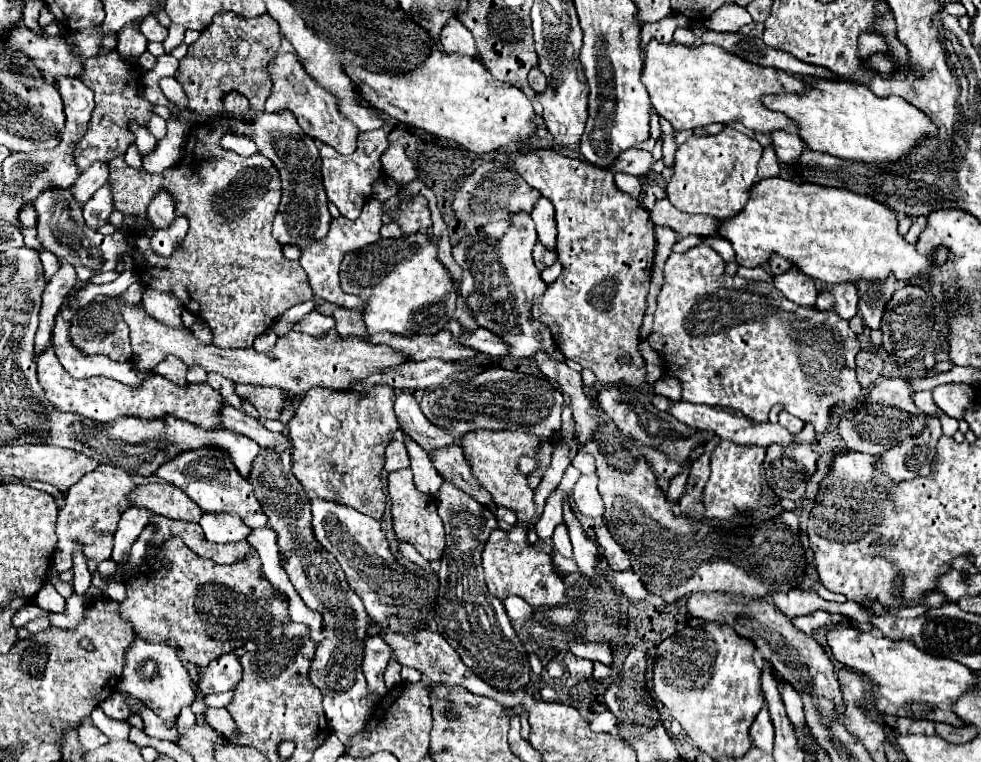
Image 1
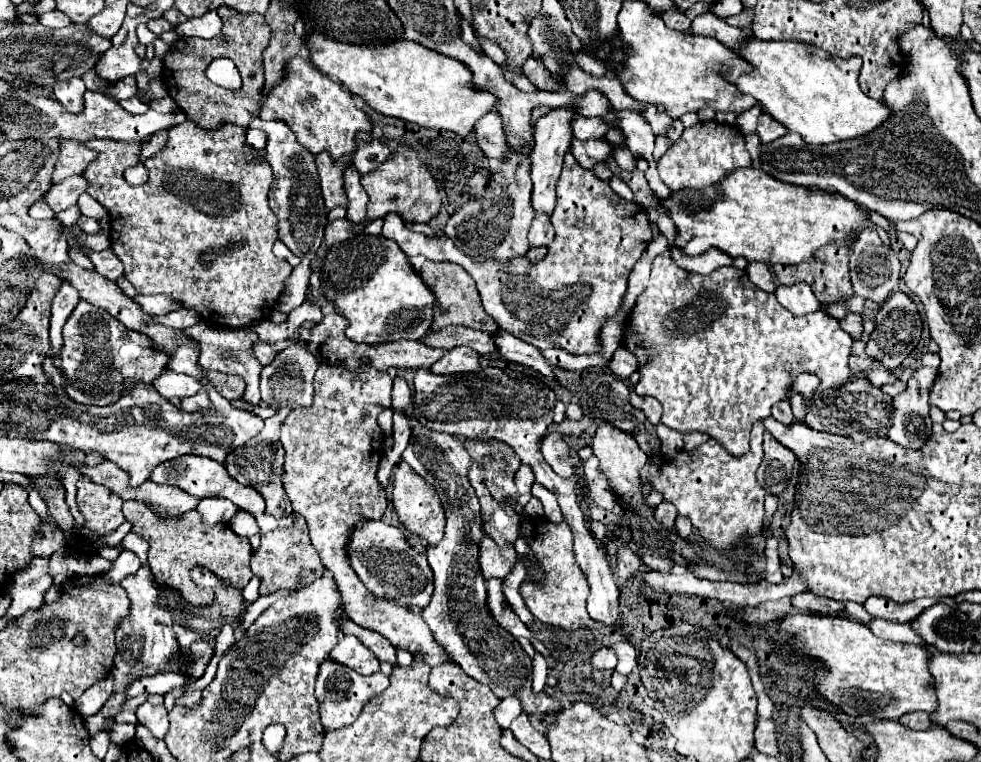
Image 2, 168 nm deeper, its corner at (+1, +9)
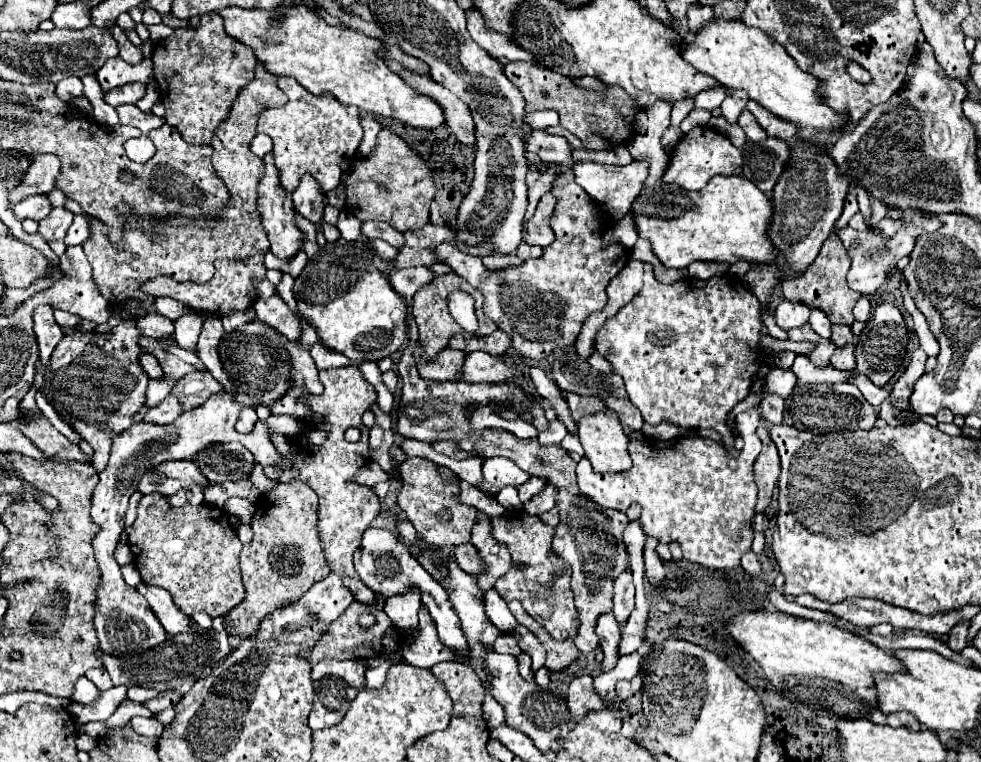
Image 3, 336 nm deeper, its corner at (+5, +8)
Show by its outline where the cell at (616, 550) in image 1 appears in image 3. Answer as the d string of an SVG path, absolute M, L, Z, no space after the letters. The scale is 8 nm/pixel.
M623 572L615 580L615 596L613 596L613 614L623 628L631 610L633 610L633 596L635 596L635 586L631 582L631 572Z

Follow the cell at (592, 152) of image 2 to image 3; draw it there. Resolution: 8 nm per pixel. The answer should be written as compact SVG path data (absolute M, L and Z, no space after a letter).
M531 130L523 136L525 148L529 154L535 154L545 166L547 164L561 164L573 166L571 160L571 146L561 136L551 136L543 130Z

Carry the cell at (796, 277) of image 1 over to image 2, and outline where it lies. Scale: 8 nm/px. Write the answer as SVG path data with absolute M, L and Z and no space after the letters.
M799 281L795 285L779 285L775 289L775 297L785 309L793 311L793 315L805 315L819 309L819 301L805 281Z

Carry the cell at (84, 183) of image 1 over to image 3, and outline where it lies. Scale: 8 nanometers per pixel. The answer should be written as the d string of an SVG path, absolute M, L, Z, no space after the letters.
M29 196L25 200L21 200L15 208L15 218L17 220L25 220L25 218L31 218L35 222L43 220L49 212L51 212L51 206L49 206L49 200L47 196Z

